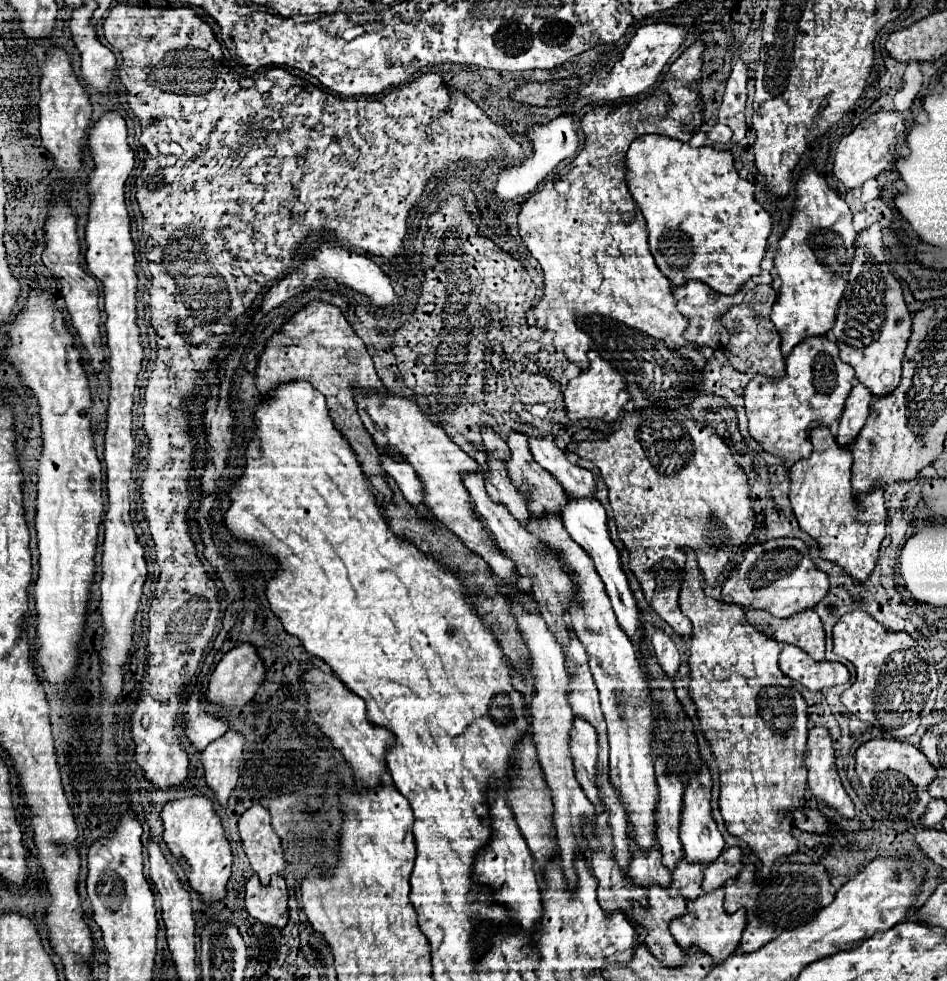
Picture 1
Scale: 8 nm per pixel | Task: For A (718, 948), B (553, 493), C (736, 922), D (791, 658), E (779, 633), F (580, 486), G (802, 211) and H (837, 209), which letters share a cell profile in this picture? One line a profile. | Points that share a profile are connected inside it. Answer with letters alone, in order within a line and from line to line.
A C
B
D
E
F
G H

